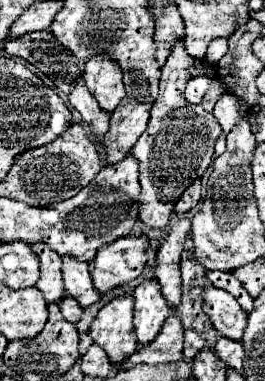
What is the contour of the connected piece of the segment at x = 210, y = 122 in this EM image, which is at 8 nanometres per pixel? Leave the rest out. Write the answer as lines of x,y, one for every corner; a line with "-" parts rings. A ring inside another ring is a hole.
177,43
163,67
159,97
153,103
149,127
131,149
131,155
139,161
139,219
145,225
157,229
163,229
169,223
173,207
181,193
189,187
189,183
193,183
193,179
201,177
209,169
209,165
213,163
215,141
221,135
221,125
217,123
213,113
207,113
201,105
187,103
183,97
185,85
191,79
187,73
191,63
195,63
195,59
187,55
181,43

